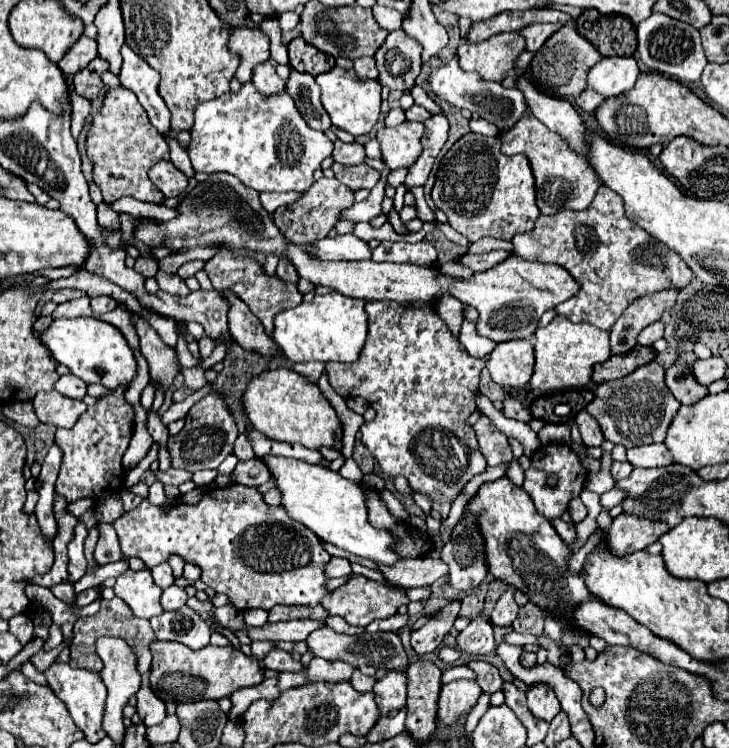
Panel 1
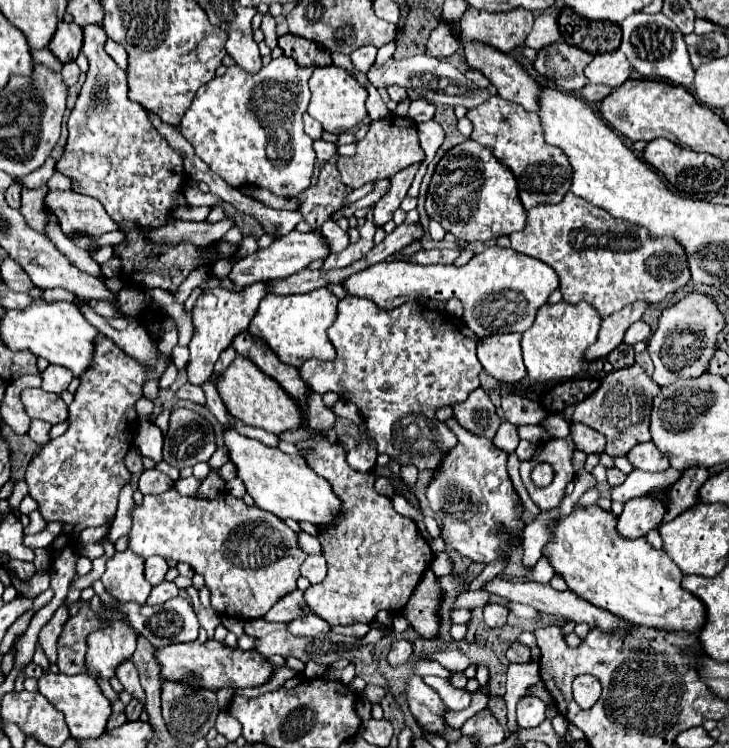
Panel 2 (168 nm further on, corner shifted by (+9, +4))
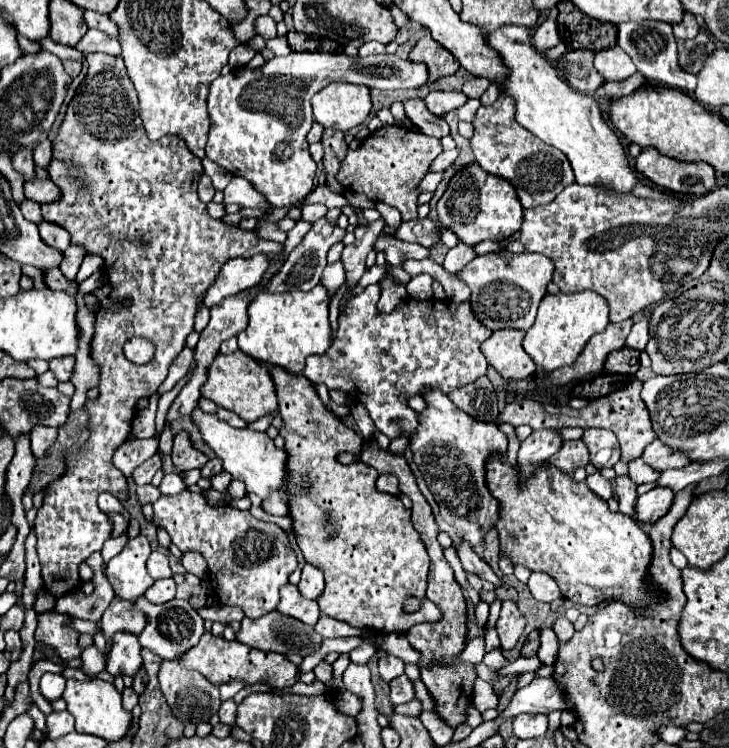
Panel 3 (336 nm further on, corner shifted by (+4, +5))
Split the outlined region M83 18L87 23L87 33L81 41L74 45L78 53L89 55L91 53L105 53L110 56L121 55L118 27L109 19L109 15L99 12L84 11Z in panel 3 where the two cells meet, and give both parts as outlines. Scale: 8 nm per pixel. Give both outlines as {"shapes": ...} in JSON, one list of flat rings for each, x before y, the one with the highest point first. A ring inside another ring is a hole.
{"shapes":[[[84,11,83,18,88,28,102,30,105,34,113,38,118,38,119,32,117,24,114,24,113,20,109,19,109,15,93,11]],[[88,28,81,41,74,45,78,53,89,55,91,53,105,53,110,56,121,55,121,43,118,38,113,38,102,30]]]}

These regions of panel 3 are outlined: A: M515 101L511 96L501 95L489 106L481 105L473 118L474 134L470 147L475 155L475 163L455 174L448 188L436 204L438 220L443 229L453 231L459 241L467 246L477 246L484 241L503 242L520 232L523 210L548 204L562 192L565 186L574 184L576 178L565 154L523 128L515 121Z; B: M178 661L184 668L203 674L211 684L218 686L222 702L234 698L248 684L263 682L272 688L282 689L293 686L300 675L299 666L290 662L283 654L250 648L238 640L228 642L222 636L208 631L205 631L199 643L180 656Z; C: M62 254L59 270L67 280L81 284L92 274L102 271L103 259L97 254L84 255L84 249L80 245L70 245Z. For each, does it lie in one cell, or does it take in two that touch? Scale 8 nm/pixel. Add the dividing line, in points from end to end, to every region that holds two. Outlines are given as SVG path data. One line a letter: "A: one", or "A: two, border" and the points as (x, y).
A: two, border (475, 163), (478, 163), (489, 173), (503, 178), (513, 188), (518, 202), (523, 209)
B: two, border (246, 684), (241, 679), (233, 679), (218, 687)
C: two, border (84, 255), (74, 277), (75, 280)

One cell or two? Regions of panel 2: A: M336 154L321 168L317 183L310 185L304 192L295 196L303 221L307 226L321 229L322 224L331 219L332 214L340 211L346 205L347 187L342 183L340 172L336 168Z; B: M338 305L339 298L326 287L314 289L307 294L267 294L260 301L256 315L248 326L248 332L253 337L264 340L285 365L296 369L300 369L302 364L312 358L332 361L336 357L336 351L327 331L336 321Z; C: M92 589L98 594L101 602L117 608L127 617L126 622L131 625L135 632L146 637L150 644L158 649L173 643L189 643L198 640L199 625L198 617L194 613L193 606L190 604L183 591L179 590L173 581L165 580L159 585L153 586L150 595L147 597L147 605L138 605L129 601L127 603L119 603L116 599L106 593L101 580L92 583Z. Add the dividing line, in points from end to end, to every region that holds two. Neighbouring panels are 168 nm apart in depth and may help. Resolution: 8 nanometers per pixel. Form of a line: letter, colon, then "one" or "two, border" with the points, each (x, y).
A: one
B: one
C: two, border (182, 594), (176, 595), (161, 604), (147, 605)

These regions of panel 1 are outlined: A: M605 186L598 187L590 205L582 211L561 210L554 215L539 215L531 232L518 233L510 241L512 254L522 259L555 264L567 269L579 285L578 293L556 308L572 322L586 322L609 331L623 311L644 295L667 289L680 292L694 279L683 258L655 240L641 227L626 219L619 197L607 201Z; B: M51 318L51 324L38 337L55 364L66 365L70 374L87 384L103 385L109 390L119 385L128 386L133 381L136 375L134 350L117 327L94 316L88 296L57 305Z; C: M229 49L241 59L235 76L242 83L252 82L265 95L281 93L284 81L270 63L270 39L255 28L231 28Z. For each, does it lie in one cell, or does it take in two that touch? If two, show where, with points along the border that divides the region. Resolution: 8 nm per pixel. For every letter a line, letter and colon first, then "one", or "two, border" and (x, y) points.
A: one
B: two, border (93, 316), (82, 315), (52, 319)
C: two, border (268, 60), (259, 62), (252, 68), (252, 81)

